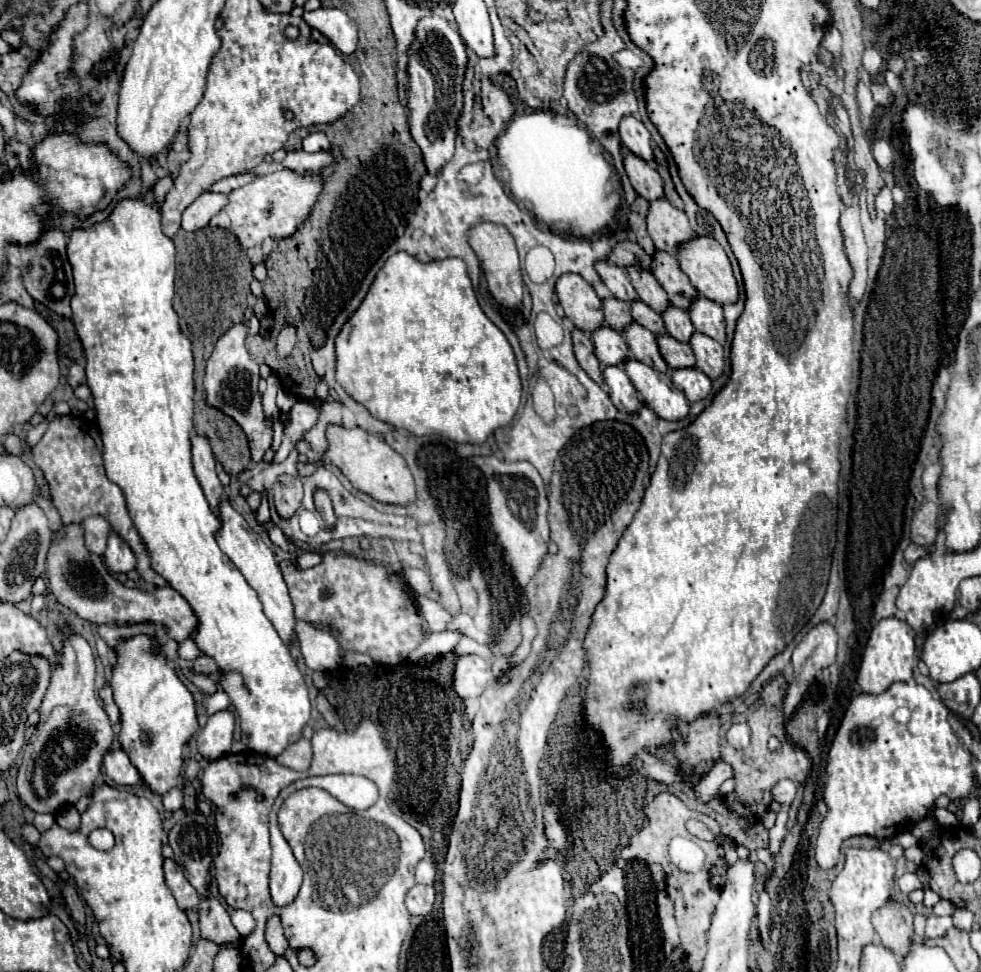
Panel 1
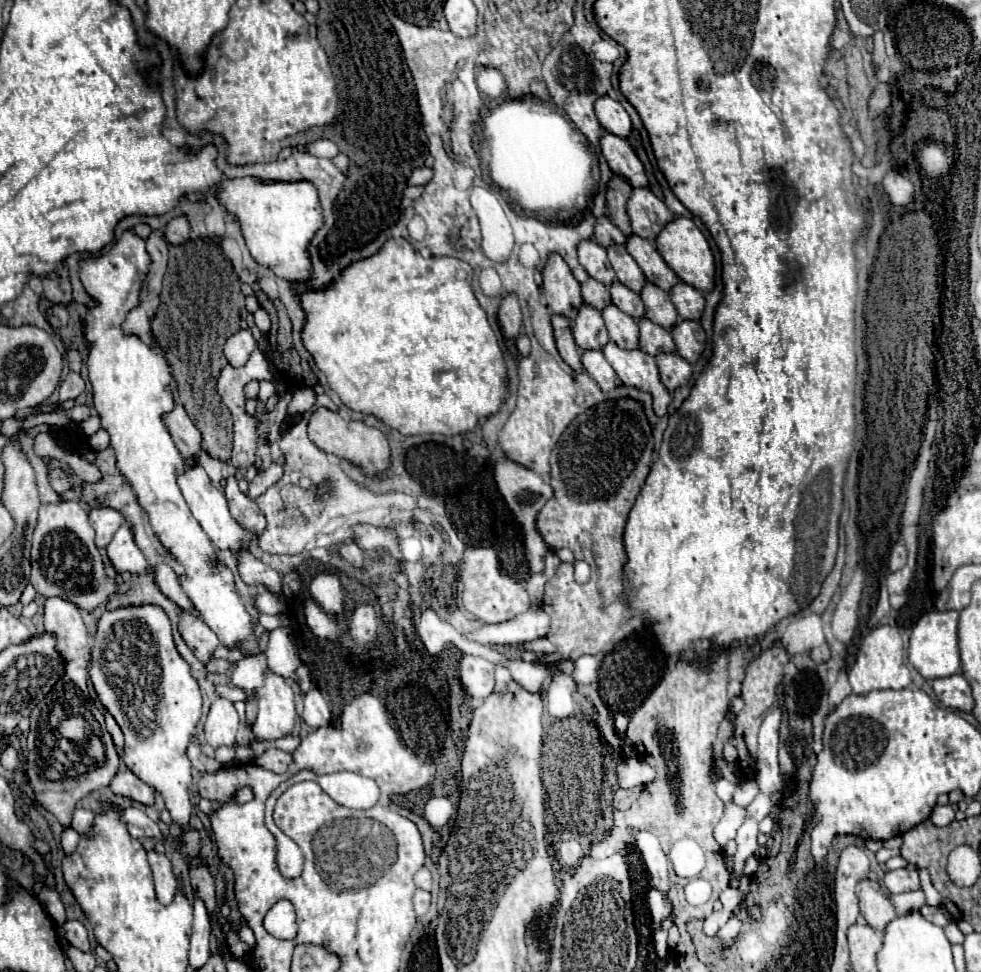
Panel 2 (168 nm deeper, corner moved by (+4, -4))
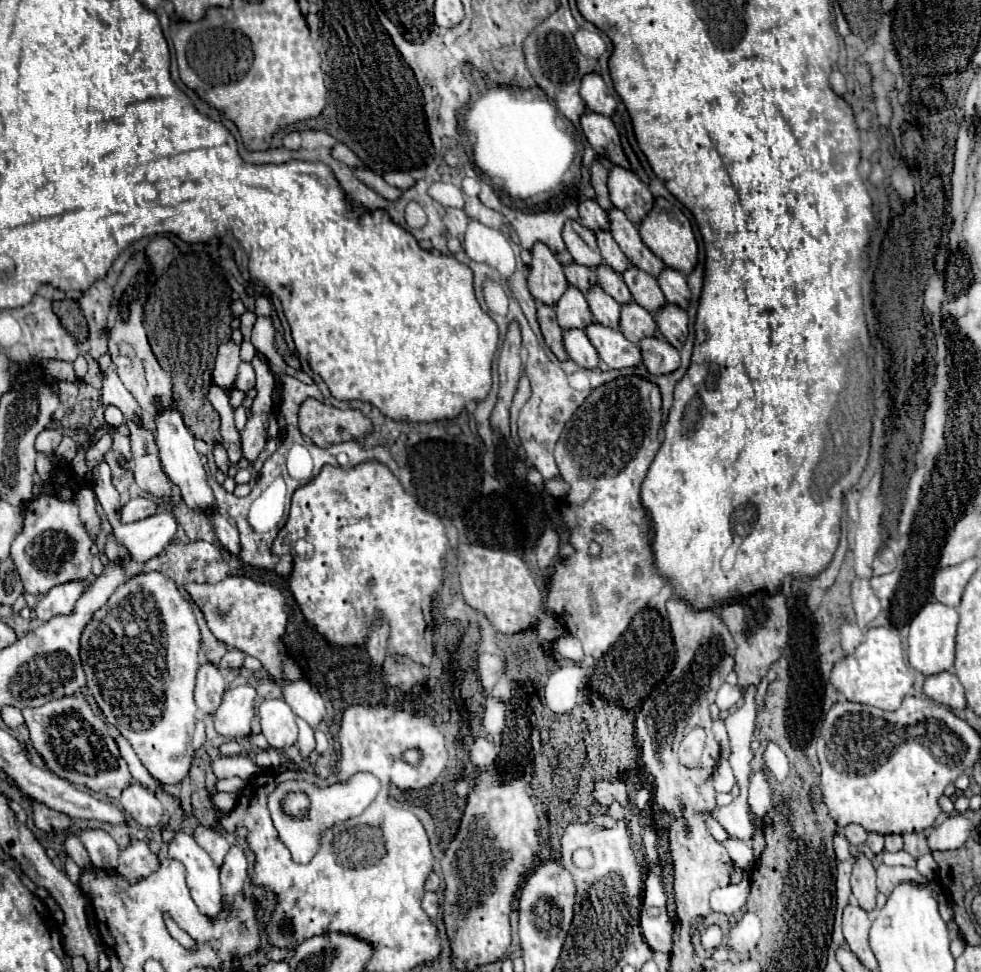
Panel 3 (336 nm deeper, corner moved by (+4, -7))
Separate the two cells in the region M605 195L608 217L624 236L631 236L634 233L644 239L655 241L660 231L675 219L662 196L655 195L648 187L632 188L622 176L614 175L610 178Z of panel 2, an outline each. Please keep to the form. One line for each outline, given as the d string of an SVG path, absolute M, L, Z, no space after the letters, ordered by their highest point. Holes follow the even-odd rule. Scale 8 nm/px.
M614 175L610 178L606 188L606 206L608 217L624 236L631 236L632 227L626 212L626 203L632 193L632 186L622 176Z
M648 187L632 188L626 203L626 212L632 232L653 241L675 219L662 196L655 195Z

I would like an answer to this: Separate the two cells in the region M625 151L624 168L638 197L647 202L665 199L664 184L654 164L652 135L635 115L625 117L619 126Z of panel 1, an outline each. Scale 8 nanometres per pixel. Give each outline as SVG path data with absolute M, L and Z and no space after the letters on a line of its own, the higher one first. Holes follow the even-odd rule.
M635 115L623 118L620 122L619 133L625 152L630 151L645 162L654 164L652 135L640 119Z
M630 151L625 152L624 156L623 166L637 196L647 202L665 199L664 184L655 164L645 162Z

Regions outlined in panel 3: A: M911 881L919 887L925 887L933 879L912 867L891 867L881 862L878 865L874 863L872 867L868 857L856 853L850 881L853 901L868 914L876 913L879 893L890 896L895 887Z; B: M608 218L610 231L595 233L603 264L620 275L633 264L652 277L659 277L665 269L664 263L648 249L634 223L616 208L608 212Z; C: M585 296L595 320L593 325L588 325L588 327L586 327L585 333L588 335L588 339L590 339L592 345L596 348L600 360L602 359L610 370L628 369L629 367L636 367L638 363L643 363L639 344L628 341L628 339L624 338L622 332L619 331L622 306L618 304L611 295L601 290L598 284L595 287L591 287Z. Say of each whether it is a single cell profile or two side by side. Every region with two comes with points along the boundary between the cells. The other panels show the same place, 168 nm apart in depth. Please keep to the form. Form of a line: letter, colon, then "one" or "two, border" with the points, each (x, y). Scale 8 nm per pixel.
A: two, border (876, 865), (876, 888), (879, 892)
B: two, border (610, 231), (613, 240), (631, 263)
C: two, border (595, 323), (598, 322), (609, 326), (613, 330), (618, 330)

